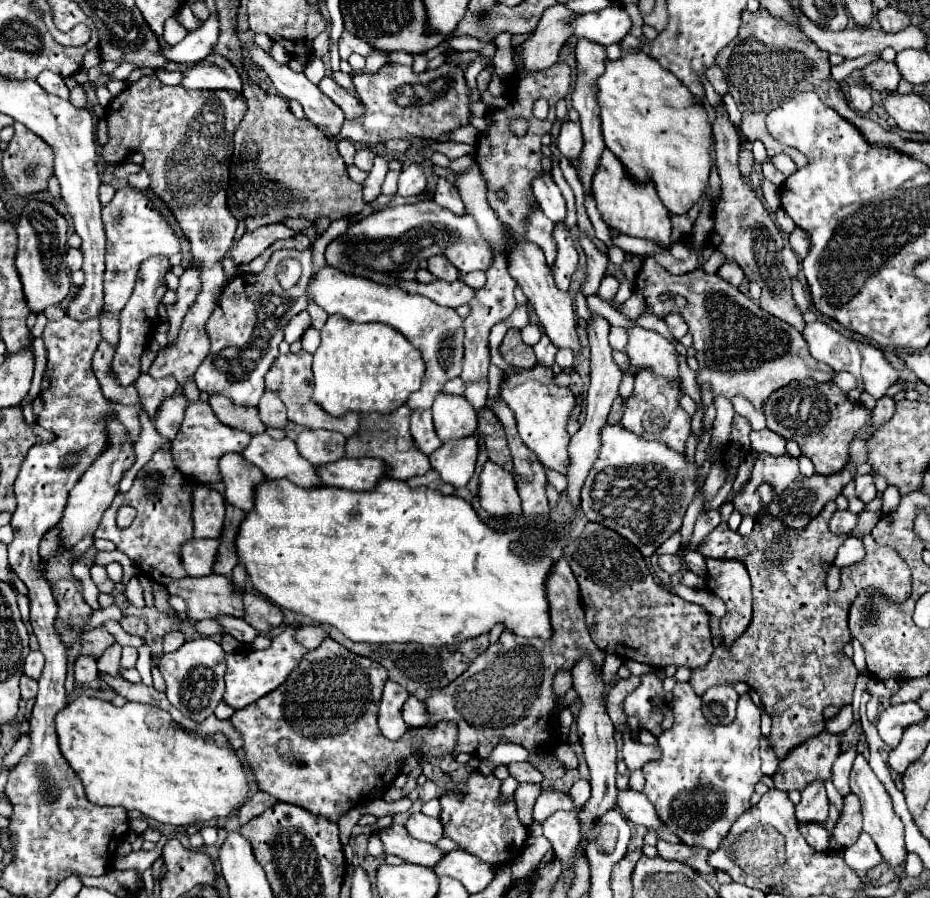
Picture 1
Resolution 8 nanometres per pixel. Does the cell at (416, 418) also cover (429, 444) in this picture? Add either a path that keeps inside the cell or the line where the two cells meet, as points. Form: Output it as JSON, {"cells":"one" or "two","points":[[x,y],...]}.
{"cells":"one","points":[[424,446]]}

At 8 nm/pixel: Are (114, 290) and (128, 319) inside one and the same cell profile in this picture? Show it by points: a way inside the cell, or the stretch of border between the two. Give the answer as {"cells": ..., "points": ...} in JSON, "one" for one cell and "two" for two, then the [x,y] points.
{"cells":"two","points":[[133,384],[121,387],[110,372],[110,368],[119,340],[118,314],[133,294],[140,269]]}

